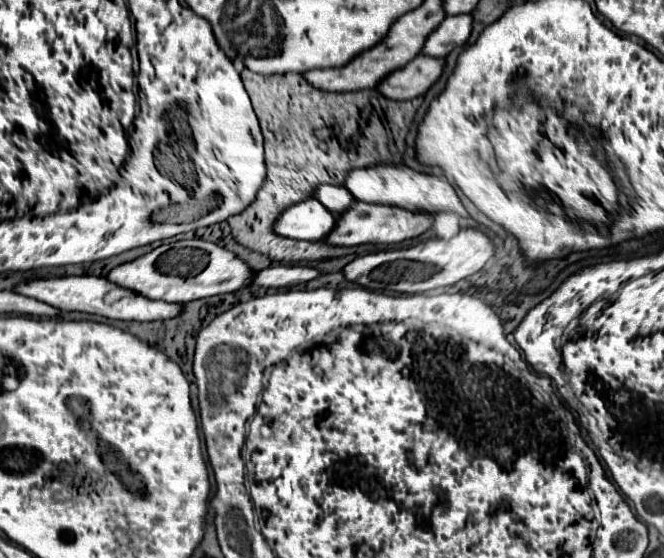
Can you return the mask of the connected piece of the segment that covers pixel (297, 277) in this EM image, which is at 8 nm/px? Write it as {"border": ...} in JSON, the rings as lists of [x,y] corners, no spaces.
{"border":[[[275,266],[275,268],[257,272],[257,278],[253,280],[253,284],[263,288],[291,288],[291,286],[309,282],[317,276],[323,276],[323,272],[311,266]]]}

